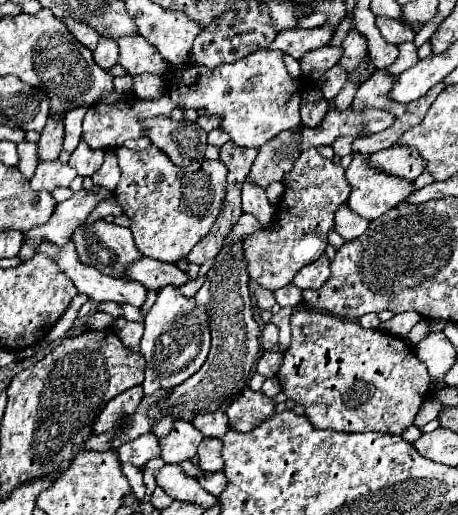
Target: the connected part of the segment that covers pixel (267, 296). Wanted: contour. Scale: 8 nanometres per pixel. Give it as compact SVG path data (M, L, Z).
M255 285L255 299L257 299L257 307L259 309L271 309L273 305L275 305L275 297L273 297L273 293L271 291L267 291L267 289L261 289L259 285Z

